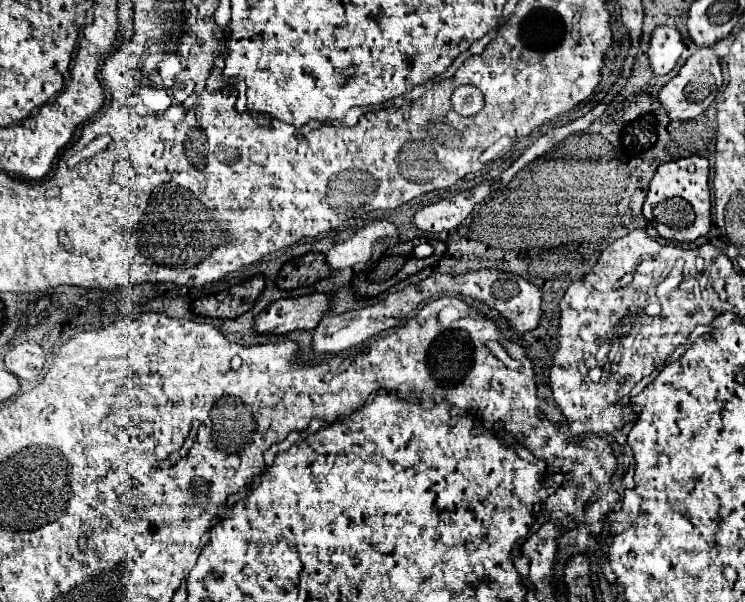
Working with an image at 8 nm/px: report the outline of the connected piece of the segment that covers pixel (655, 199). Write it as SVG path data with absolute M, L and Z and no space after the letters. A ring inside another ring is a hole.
M689 156L661 164L655 172L655 178L651 180L651 188L643 204L643 216L657 228L657 232L665 240L693 242L699 236L705 236L711 228L711 194L709 194L707 158Z

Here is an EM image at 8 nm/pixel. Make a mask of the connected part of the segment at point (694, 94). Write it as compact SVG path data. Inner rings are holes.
M697 48L685 62L685 66L679 70L679 74L673 80L669 80L667 86L661 88L659 102L665 106L671 120L692 120L709 108L721 86L723 86L723 72L719 56L715 54L713 48Z

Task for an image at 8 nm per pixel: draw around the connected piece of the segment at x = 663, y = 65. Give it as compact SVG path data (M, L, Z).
M657 26L649 42L649 60L655 74L669 74L683 52L683 38L675 26Z

